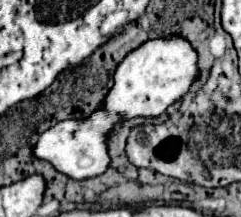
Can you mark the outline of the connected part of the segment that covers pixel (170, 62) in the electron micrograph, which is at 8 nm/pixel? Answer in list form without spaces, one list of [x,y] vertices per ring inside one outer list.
[[[182,37],[146,41],[118,65],[114,73],[114,87],[106,95],[104,107],[94,111],[84,121],[60,121],[48,131],[44,131],[36,143],[34,155],[44,161],[50,161],[60,173],[78,181],[104,173],[110,163],[106,149],[106,133],[112,129],[112,125],[118,119],[162,115],[166,107],[180,99],[196,79],[196,59],[196,51]]]

